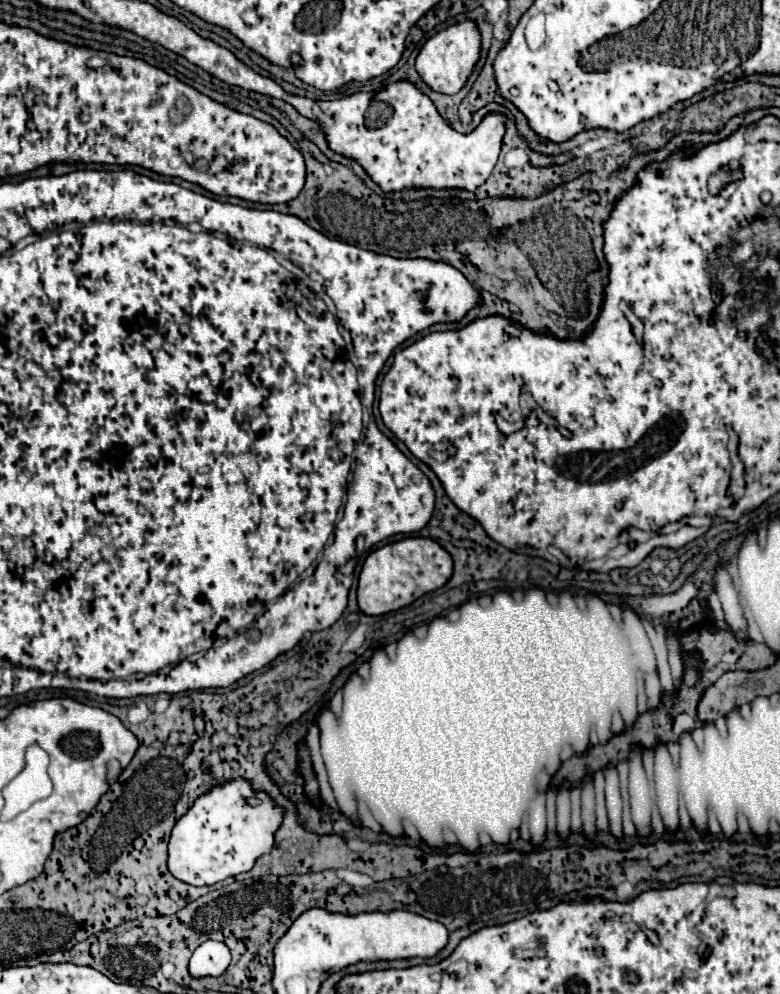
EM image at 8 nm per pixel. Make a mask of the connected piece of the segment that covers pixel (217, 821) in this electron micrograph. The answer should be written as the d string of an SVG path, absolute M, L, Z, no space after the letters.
M233 778L219 786L213 786L209 792L201 794L195 800L195 804L175 822L169 838L167 868L177 880L191 886L211 886L229 876L249 872L255 866L257 858L261 858L263 854L269 854L275 848L273 834L281 828L283 814L285 810L277 806L267 792L255 790L247 778Z

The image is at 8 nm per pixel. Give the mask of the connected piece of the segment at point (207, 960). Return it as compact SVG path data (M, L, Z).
M203 942L189 960L189 974L193 978L219 978L229 968L229 948L223 942Z

